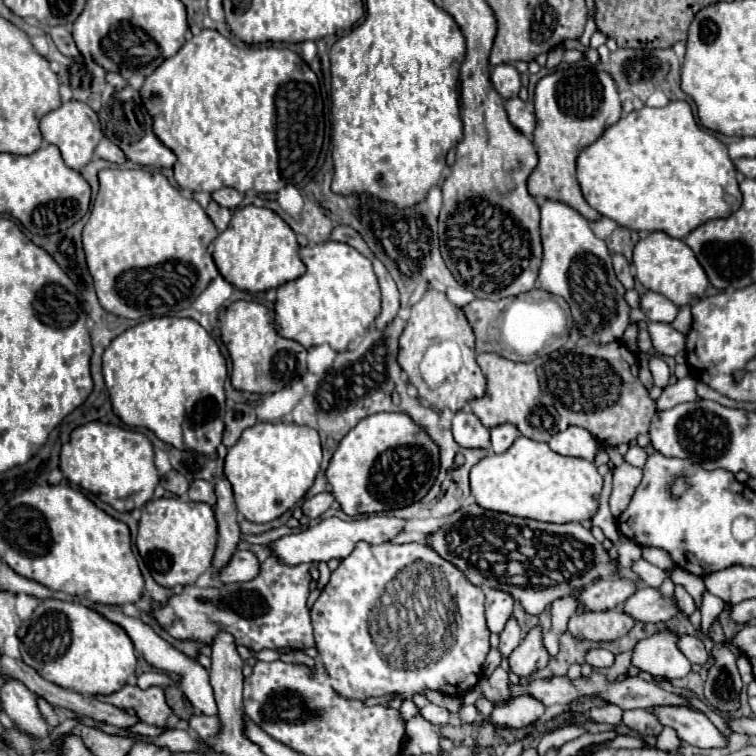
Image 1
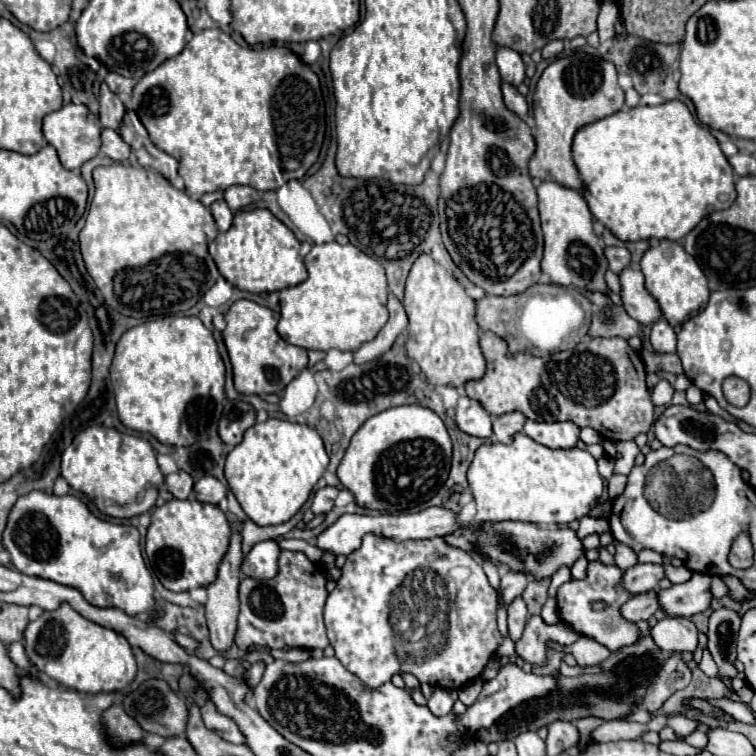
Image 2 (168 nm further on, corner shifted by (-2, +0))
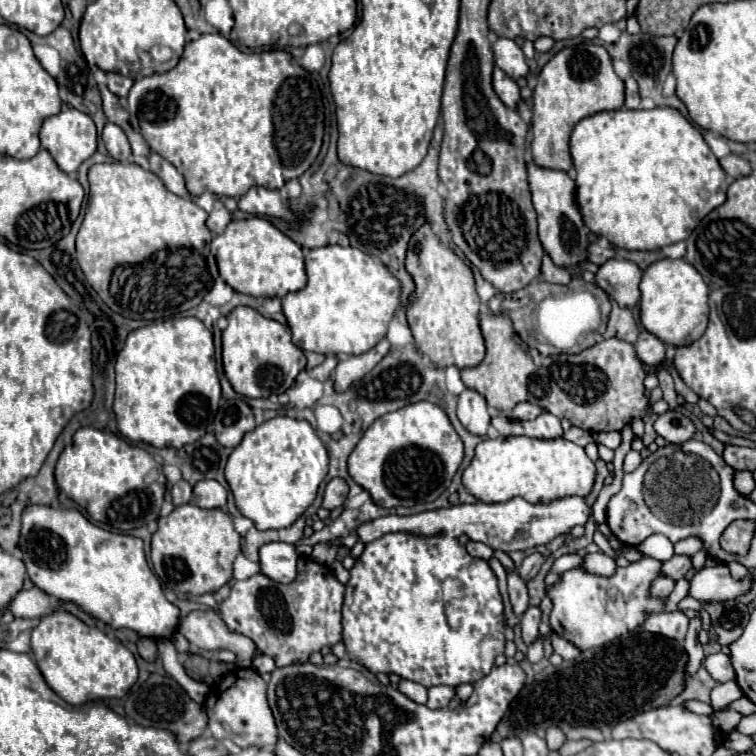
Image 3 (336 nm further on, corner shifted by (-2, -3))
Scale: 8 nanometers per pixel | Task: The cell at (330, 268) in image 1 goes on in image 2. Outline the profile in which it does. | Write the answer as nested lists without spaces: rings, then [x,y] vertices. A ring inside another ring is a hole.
[[[337,241],[313,245],[311,251],[305,255],[305,267],[309,271],[309,277],[295,285],[287,287],[279,293],[279,305],[281,305],[281,319],[277,325],[279,335],[297,347],[303,349],[341,349],[341,351],[355,351],[361,343],[371,341],[379,329],[387,323],[387,279],[385,269],[379,265],[373,257],[365,255],[351,243],[339,245]]]

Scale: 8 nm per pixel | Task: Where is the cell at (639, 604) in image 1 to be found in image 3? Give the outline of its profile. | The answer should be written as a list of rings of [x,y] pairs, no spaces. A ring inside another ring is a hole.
[[[719,564],[715,568],[703,568],[691,578],[689,596],[693,596],[699,602],[719,602],[743,596],[751,590],[751,586],[753,586],[753,576],[735,580],[729,574],[727,564]]]

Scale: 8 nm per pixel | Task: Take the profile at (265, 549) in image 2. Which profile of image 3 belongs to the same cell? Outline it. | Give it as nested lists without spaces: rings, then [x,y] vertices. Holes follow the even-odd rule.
[[[271,542],[259,550],[261,572],[275,582],[289,584],[297,576],[297,550],[285,542]]]

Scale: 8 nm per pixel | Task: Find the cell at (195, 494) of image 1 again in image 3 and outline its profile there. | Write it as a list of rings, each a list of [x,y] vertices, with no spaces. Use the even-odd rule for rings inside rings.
[[[201,480],[193,486],[193,504],[199,508],[223,508],[227,490],[217,480]]]

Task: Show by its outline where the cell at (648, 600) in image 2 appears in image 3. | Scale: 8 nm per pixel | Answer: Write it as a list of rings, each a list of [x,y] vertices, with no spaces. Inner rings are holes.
[[[661,574],[661,576],[655,578],[655,584],[651,584],[651,594],[667,598],[671,594],[673,586],[675,586],[675,580],[669,578],[669,576],[665,576],[665,574]]]

